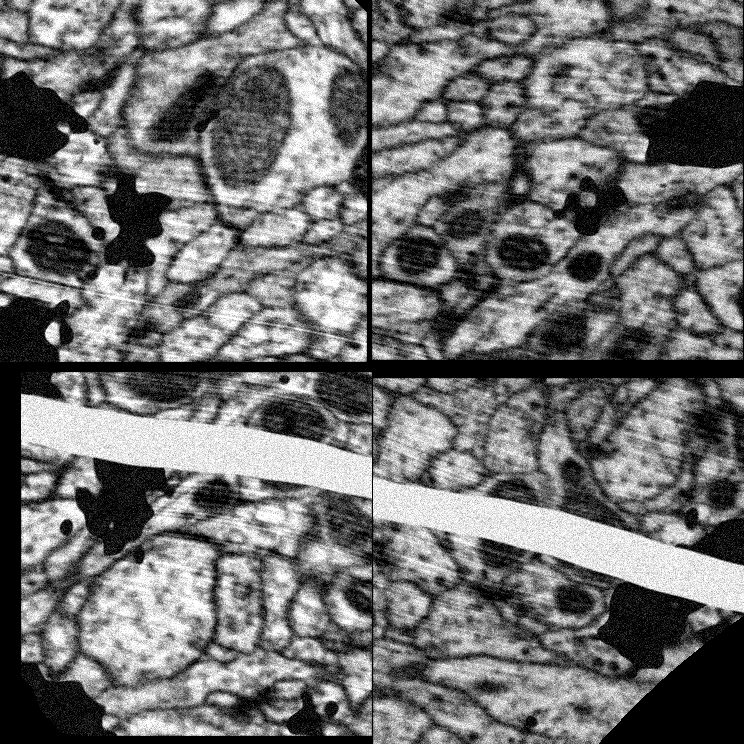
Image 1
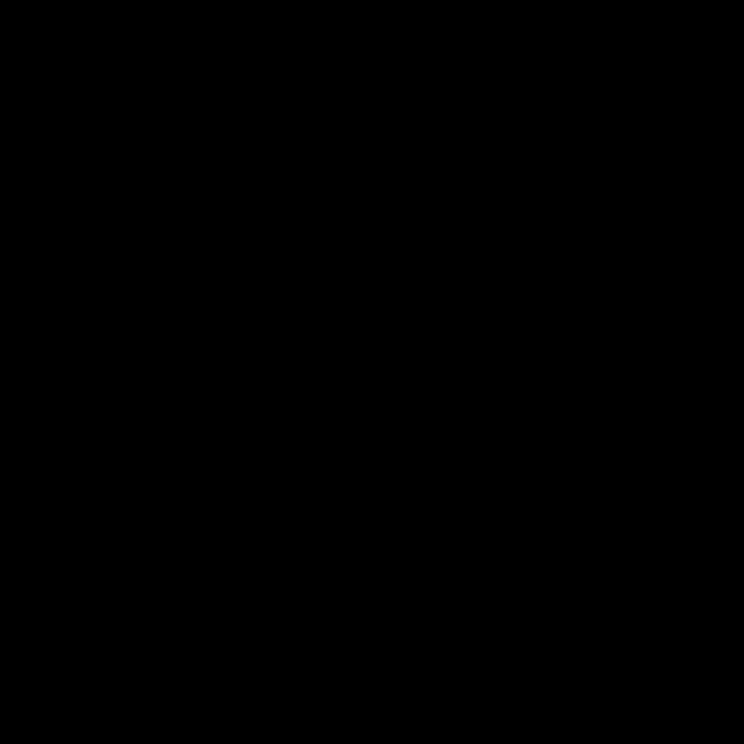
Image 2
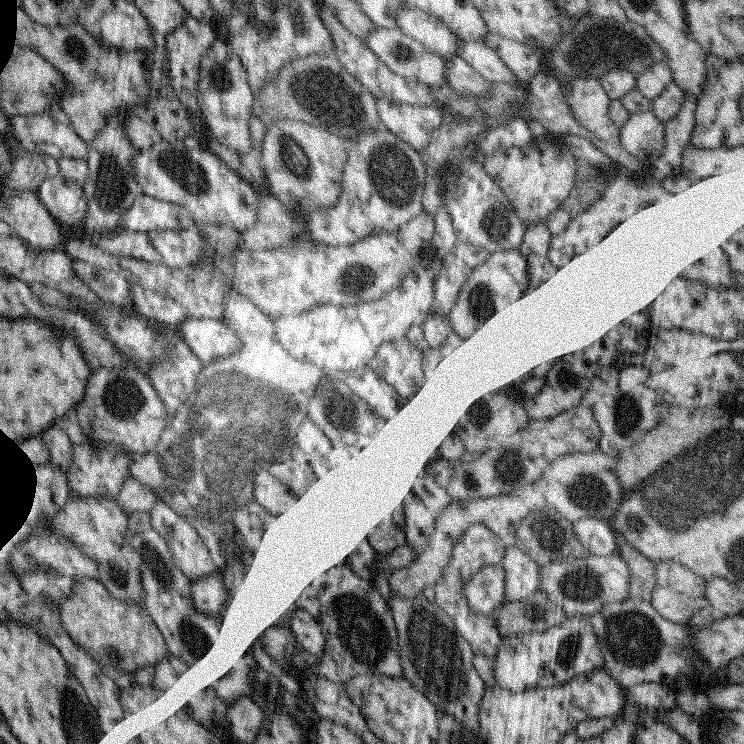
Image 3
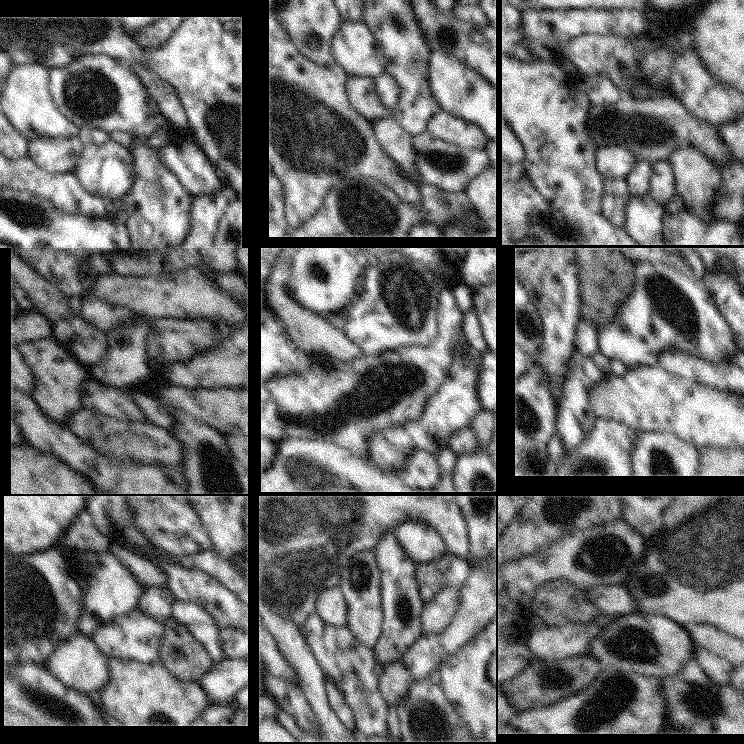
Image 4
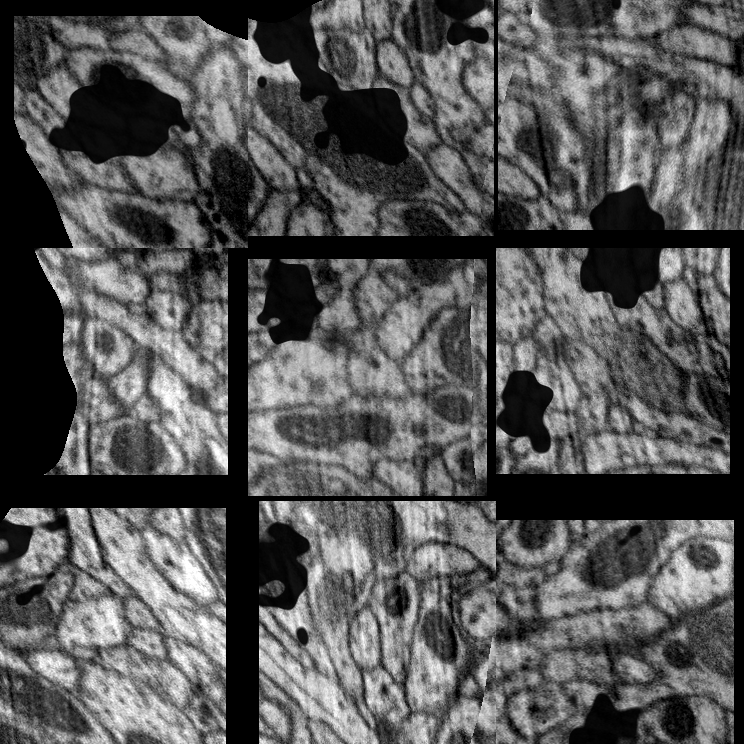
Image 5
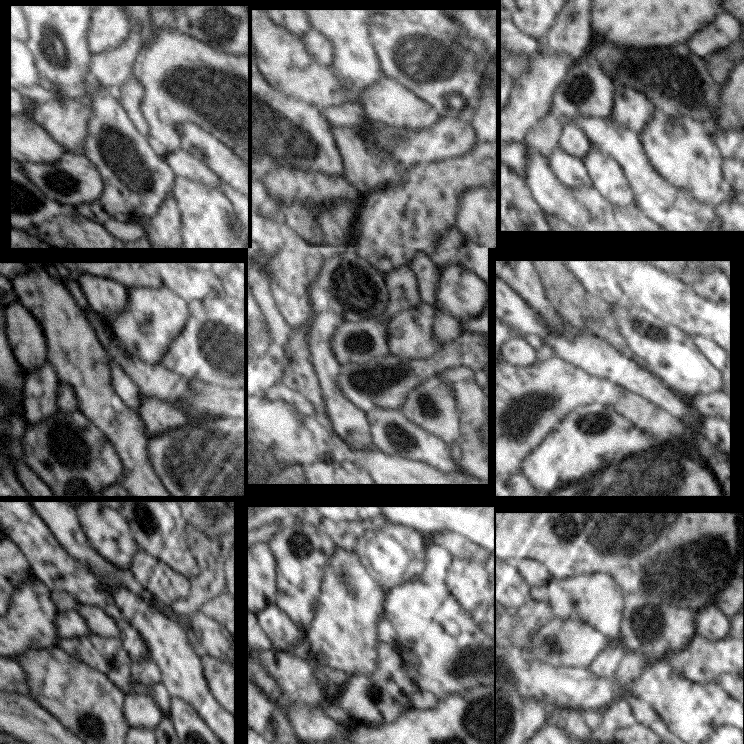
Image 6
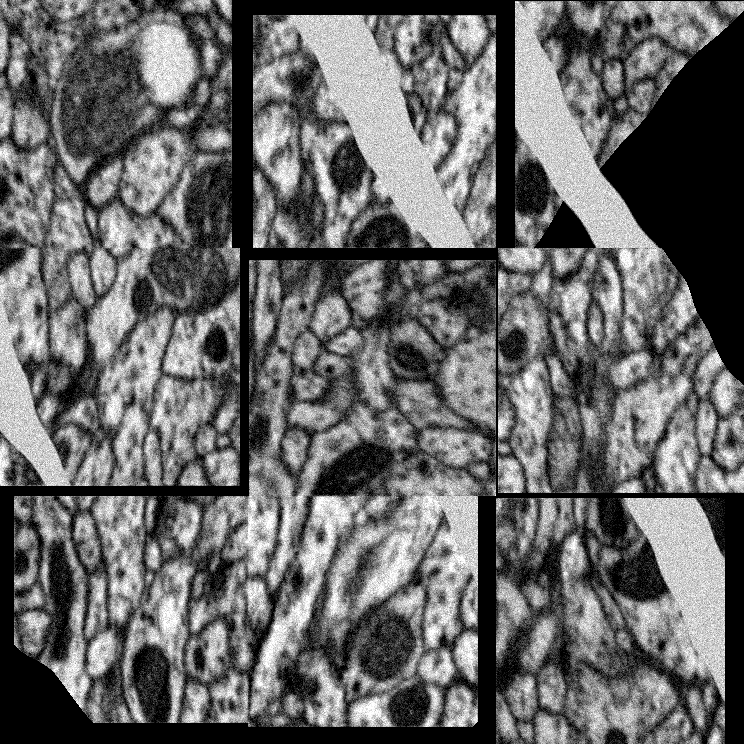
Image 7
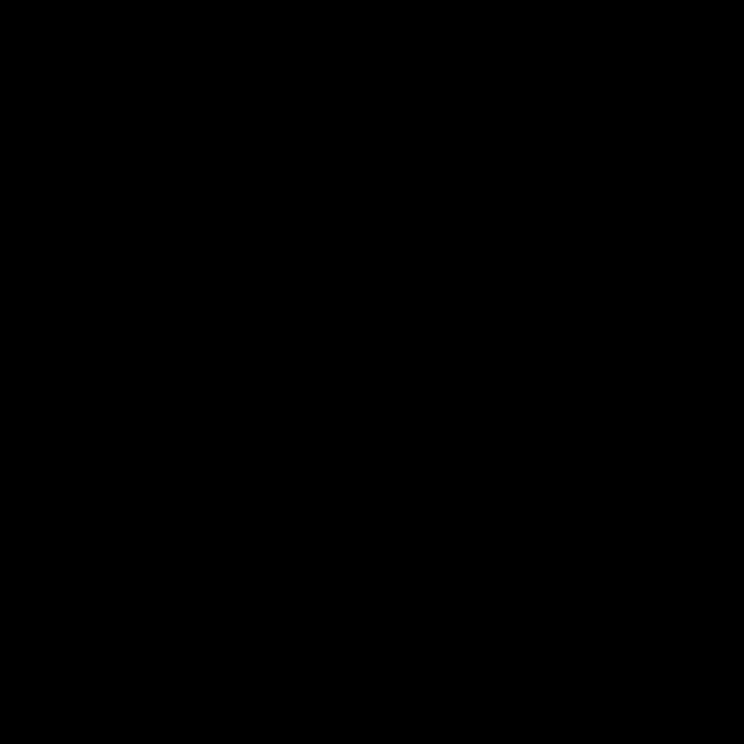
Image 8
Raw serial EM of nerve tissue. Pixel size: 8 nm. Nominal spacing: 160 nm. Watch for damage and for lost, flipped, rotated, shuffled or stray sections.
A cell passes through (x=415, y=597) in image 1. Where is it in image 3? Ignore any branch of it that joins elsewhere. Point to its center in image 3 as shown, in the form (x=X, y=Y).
(x=207, y=597)

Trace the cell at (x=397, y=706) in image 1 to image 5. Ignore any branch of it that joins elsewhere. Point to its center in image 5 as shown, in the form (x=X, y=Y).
(x=152, y=732)

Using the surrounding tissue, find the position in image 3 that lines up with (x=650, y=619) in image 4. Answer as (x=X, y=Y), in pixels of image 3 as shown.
(x=608, y=561)

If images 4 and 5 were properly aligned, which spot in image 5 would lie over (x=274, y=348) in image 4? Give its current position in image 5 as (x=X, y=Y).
(x=296, y=365)

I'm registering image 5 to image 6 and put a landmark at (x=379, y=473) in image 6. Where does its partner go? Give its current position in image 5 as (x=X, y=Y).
(x=487, y=555)

